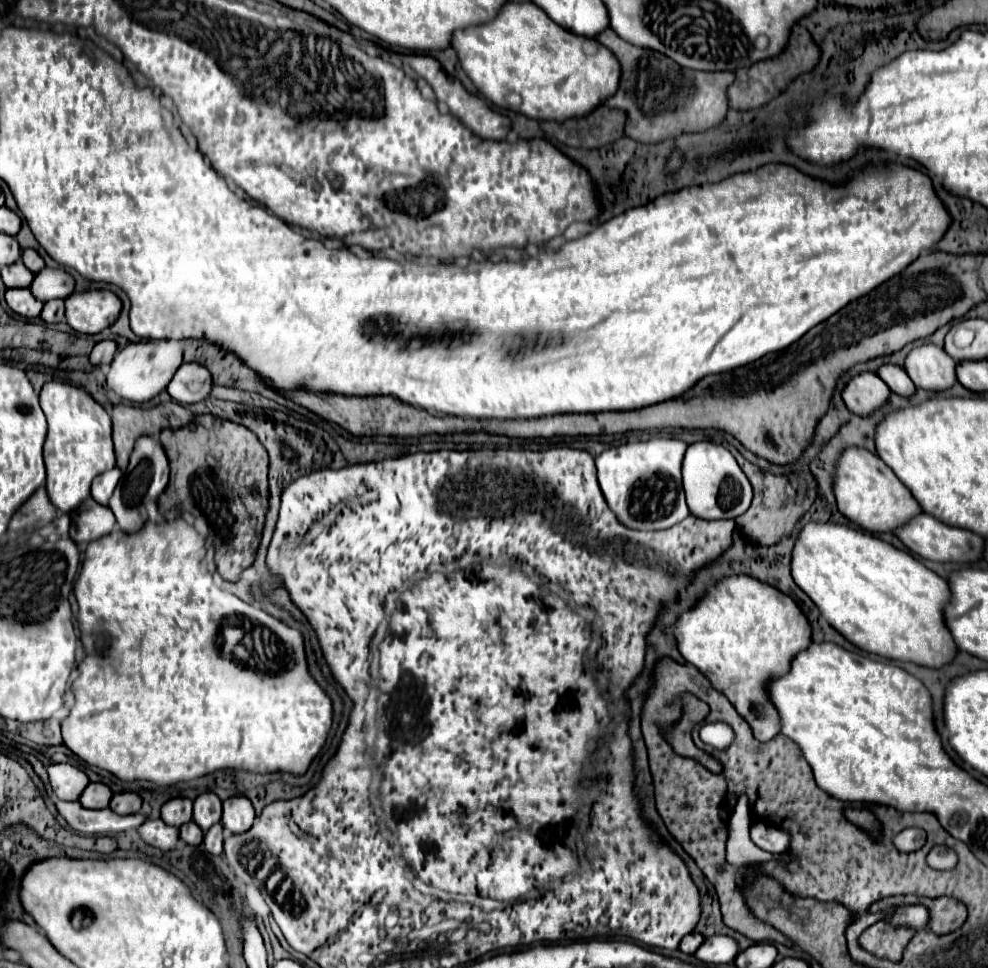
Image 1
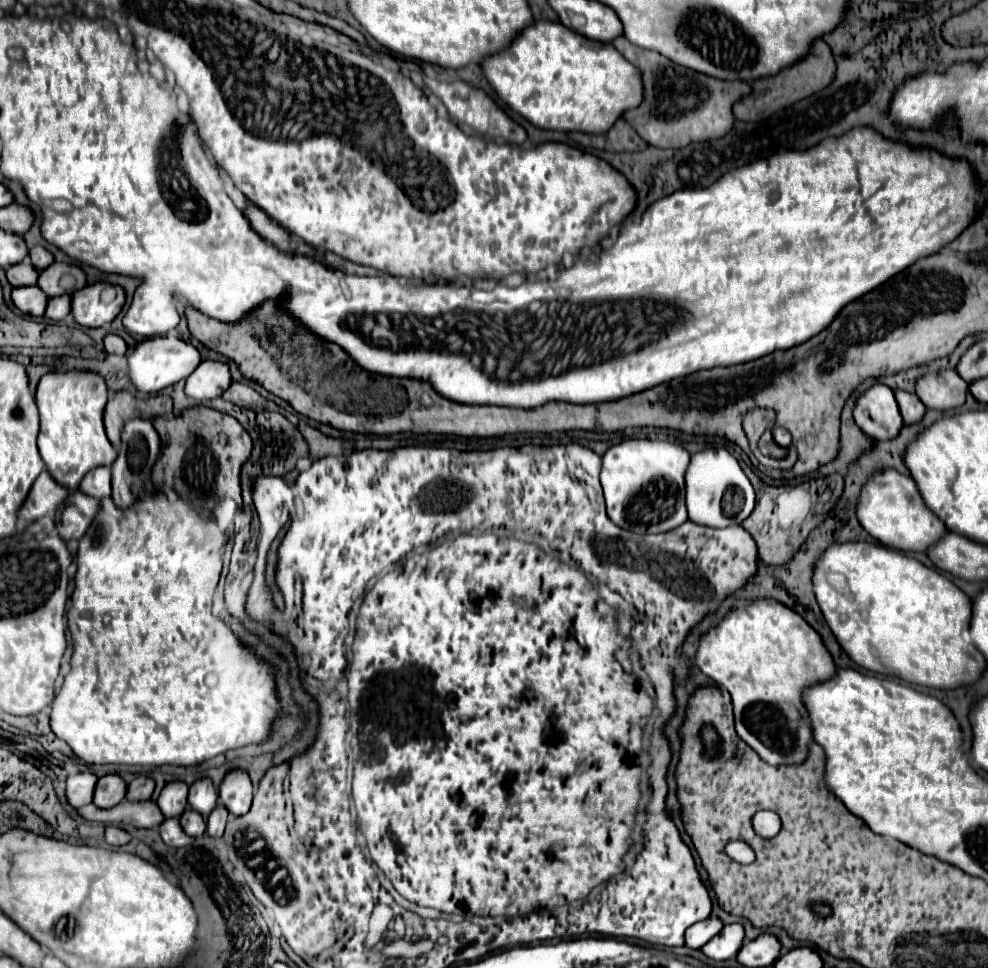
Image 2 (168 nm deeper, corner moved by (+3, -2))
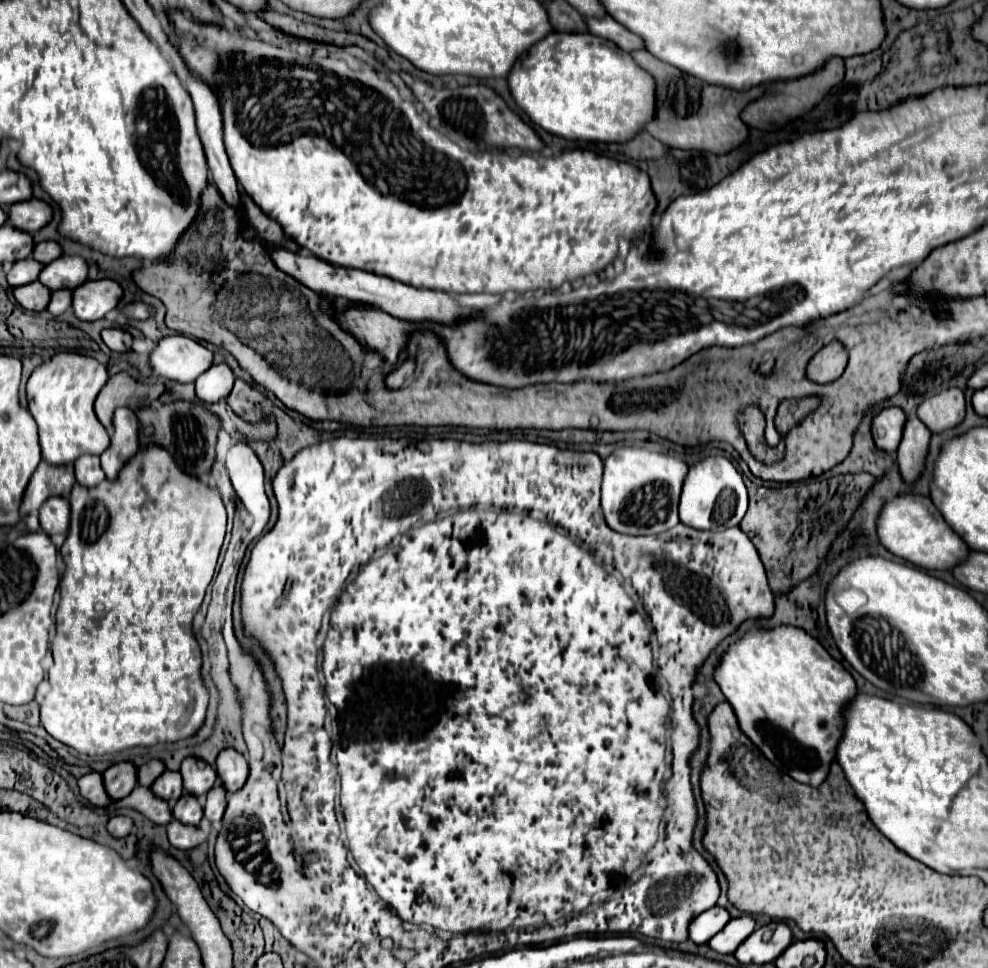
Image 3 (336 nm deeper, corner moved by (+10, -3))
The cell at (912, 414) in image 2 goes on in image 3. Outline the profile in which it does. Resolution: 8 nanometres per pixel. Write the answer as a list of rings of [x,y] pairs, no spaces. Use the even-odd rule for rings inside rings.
[[[909,416],[905,424],[903,440],[897,450],[897,464],[903,482],[915,482],[917,476],[923,474],[929,440],[931,440],[931,432],[927,430],[927,426],[917,416]]]

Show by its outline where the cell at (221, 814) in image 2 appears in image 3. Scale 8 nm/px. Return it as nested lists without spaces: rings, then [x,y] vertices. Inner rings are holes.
[[[217,782],[217,786],[213,786],[213,790],[209,790],[207,798],[205,798],[205,816],[211,822],[219,822],[223,818],[227,806],[227,790],[225,786],[221,786],[221,782]]]

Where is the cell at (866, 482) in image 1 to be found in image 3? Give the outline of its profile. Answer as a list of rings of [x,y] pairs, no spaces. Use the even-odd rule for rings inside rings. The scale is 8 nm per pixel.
[[[905,494],[885,504],[879,520],[877,534],[881,544],[893,552],[895,556],[925,568],[925,570],[953,570],[965,562],[965,554],[969,554],[969,546],[951,530],[951,526],[943,520],[941,512],[933,506],[929,498]]]

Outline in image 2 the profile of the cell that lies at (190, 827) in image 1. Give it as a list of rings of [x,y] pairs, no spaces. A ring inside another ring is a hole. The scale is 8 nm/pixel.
[[[186,809],[180,817],[180,823],[182,823],[182,829],[186,835],[190,837],[202,837],[204,831],[206,831],[206,821],[200,817],[200,813],[192,811],[192,809]]]

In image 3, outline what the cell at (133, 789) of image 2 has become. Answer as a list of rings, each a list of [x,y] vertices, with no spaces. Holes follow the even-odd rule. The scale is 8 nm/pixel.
[[[157,758],[149,760],[147,764],[143,764],[143,766],[139,768],[139,784],[141,784],[141,786],[151,786],[151,784],[155,782],[155,778],[157,778],[163,770],[165,770],[163,760],[157,760]]]

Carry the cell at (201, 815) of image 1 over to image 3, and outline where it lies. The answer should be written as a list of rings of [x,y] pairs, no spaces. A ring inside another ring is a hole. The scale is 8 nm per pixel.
[[[189,756],[181,762],[179,772],[183,776],[183,790],[189,794],[195,794],[195,796],[207,794],[217,780],[215,768],[207,762],[201,762],[201,758],[193,758],[193,756]]]

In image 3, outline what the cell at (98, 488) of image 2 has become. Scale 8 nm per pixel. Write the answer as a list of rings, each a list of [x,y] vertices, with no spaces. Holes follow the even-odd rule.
[[[85,454],[81,458],[77,458],[75,462],[75,478],[81,486],[97,486],[99,482],[105,480],[105,474],[101,470],[101,464],[99,464],[99,456],[91,456],[91,454]]]

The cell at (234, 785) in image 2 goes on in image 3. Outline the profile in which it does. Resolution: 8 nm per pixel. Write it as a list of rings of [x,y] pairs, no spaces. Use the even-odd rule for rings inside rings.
[[[223,748],[219,752],[217,762],[215,762],[215,770],[229,792],[239,790],[245,784],[247,774],[249,774],[245,756],[233,748]]]

